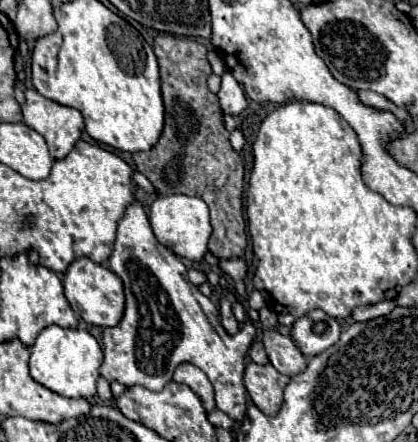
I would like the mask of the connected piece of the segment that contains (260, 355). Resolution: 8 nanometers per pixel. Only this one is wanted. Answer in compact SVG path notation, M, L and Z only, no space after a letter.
M255 342L255 344L251 346L249 356L251 356L251 360L253 360L255 364L267 364L267 362L269 362L269 358L267 358L265 348L263 348L263 344L261 344L261 342Z

